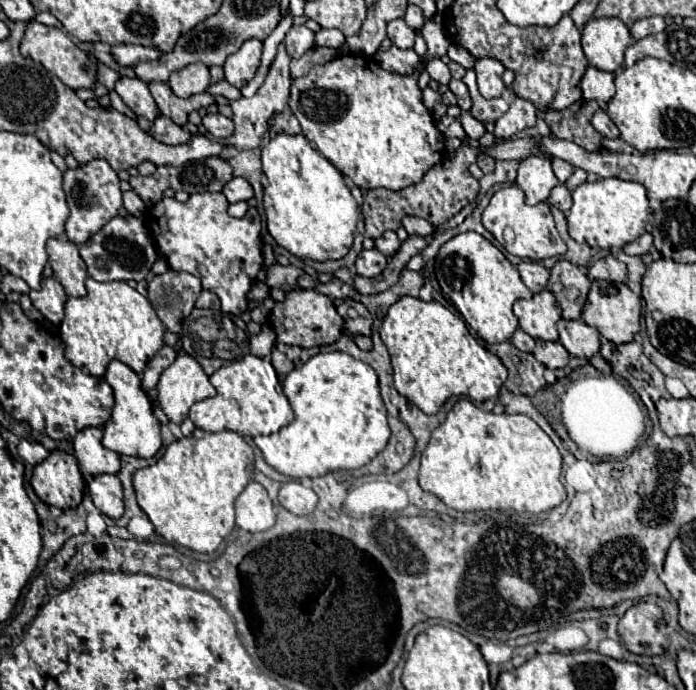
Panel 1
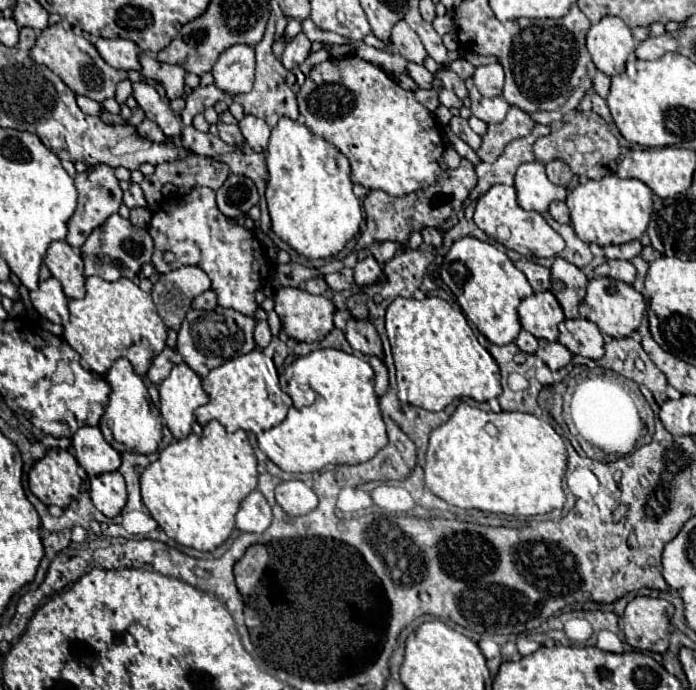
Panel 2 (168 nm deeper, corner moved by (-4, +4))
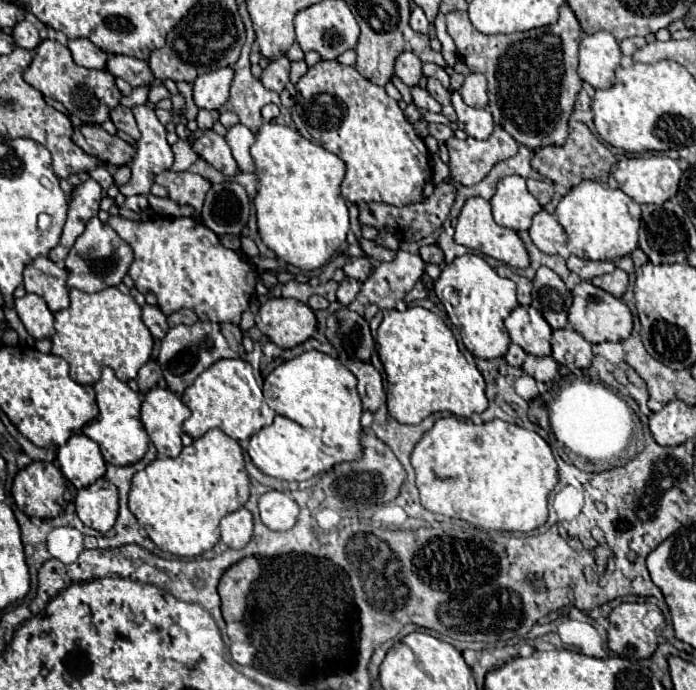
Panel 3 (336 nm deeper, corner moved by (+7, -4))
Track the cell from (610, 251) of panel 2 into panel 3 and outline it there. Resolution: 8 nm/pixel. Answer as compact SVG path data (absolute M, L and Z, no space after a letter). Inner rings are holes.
M570 255L566 263L572 273L576 273L580 279L586 279L586 281L590 281L592 277L598 277L598 275L612 273L616 269L616 265L612 261L590 261L590 259L580 259L576 255Z

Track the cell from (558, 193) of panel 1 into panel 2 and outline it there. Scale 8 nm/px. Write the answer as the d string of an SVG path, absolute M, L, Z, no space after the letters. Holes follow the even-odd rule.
M555 201L549 205L549 213L551 217L557 221L557 223L571 223L571 217L569 217L569 209L563 201Z

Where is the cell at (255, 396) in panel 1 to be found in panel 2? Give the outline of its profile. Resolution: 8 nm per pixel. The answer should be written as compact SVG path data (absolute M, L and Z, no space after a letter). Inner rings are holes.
M251 351L211 369L209 375L203 379L203 389L209 395L209 403L201 405L195 411L197 423L207 425L207 421L217 419L229 433L239 429L259 433L279 425L293 403L291 397L281 391L277 371L273 367L267 367L265 359L267 357L261 351Z

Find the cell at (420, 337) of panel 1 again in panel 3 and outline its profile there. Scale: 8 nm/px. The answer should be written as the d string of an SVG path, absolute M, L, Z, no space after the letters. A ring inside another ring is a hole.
M408 307L404 313L386 309L376 335L376 349L388 379L388 413L396 421L416 425L438 411L470 417L488 407L484 377L460 353L454 333L440 315L424 307Z

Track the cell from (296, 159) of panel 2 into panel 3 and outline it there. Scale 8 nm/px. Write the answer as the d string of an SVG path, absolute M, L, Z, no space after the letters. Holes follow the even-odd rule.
M264 123L250 149L256 163L258 192L254 197L260 237L282 261L312 271L322 267L346 241L350 229L348 207L340 195L344 161L320 145L310 143L298 131Z

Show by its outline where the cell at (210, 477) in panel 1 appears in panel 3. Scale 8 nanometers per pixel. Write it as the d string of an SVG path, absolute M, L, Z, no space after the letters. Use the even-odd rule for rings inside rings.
M210 429L202 437L194 439L190 447L184 447L178 457L154 459L150 465L138 471L132 477L128 506L156 547L176 557L196 557L212 549L220 541L220 529L218 529L220 519L244 507L248 497L250 497L250 477L244 469L244 457L238 441L234 441L220 429Z

